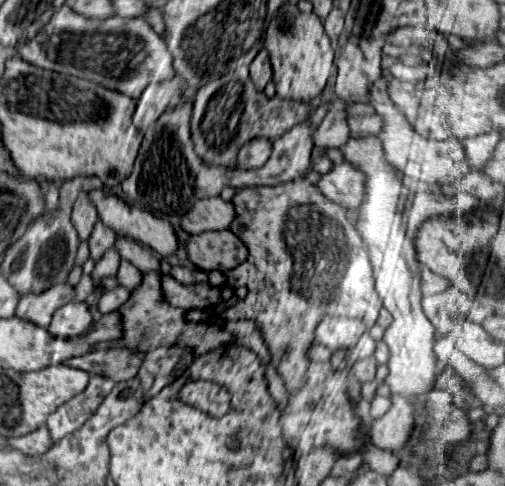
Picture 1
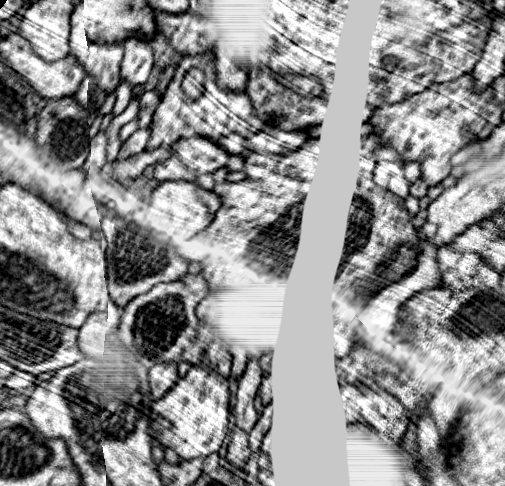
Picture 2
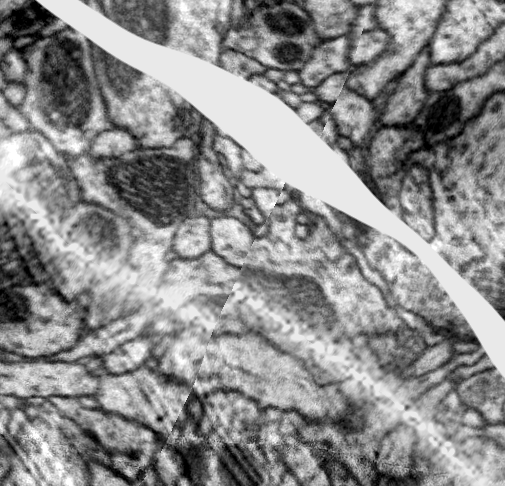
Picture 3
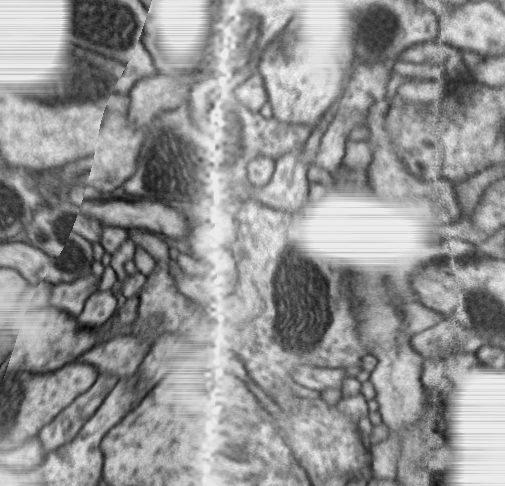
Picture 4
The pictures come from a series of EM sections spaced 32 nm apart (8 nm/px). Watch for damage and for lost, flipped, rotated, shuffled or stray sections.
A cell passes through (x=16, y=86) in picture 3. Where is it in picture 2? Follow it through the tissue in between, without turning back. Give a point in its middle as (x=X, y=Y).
(x=19, y=379)

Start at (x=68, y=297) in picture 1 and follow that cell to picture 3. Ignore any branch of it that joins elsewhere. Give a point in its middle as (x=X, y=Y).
(x=330, y=57)

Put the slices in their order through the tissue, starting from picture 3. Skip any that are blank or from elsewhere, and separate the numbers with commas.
3, 1, 4, 2

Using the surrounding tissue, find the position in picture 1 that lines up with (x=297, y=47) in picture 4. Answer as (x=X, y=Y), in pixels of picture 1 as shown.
(x=295, y=24)

